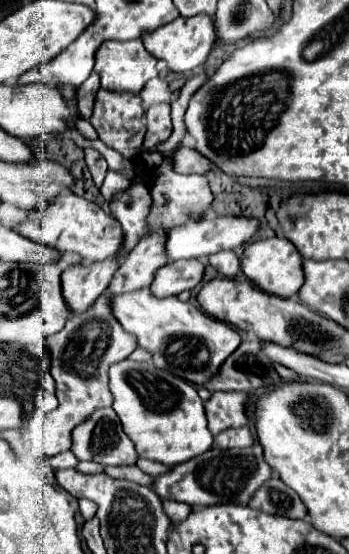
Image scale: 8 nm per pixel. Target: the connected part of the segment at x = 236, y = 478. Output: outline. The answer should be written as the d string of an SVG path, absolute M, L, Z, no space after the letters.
M254 443L246 449L208 449L200 457L186 461L184 465L174 465L168 473L156 475L152 483L152 491L162 499L174 499L188 503L192 507L208 507L208 505L248 505L252 493L274 475L270 465L262 457L262 447Z

